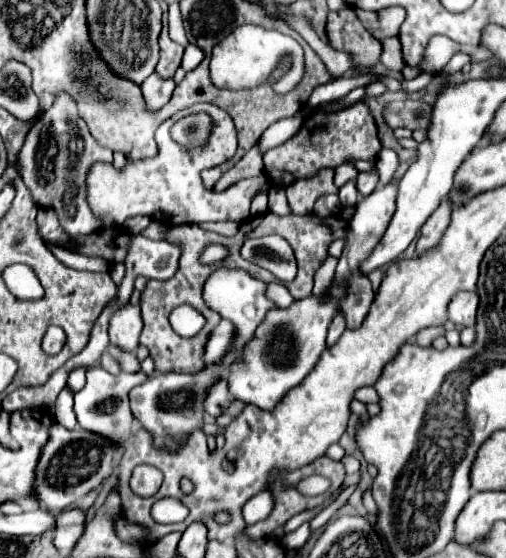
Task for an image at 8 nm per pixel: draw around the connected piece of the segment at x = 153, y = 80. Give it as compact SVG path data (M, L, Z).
M153 72L141 84L141 90L143 90L143 96L145 96L147 108L149 110L159 110L159 106L165 106L169 102L169 98L171 98L173 88L175 88L173 78L163 78L157 72Z

